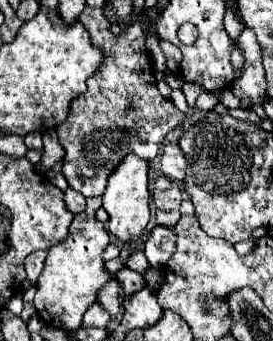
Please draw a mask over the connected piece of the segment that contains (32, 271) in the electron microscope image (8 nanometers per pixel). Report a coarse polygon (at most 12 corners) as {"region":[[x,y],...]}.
{"region":[[45,252],[25,258],[27,278],[35,282],[43,270]]}

